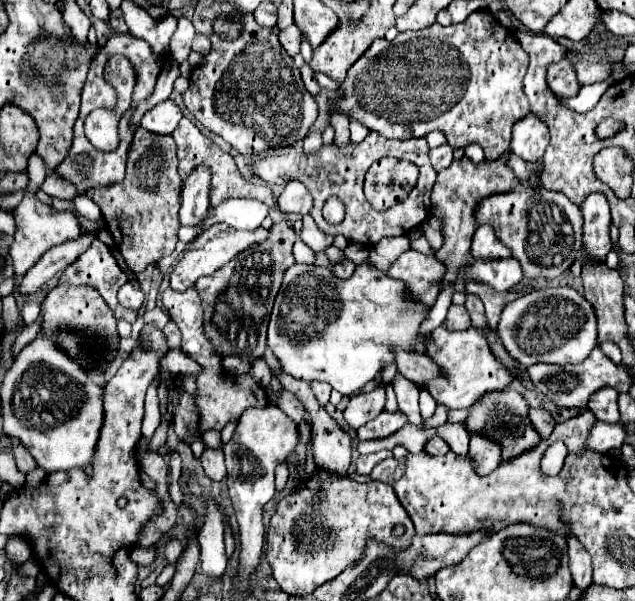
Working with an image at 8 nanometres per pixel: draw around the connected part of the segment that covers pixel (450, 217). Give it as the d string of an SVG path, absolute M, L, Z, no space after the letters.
M504 154L498 160L482 160L478 164L474 164L470 158L464 156L460 160L454 160L446 170L438 172L438 180L434 184L432 216L436 216L442 222L442 236L444 236L444 244L436 252L438 260L442 260L446 264L446 268L448 268L444 280L442 280L442 288L456 280L456 272L458 272L460 266L464 266L464 262L472 262L470 242L472 242L472 234L478 228L478 224L476 224L476 208L478 208L482 198L488 198L488 194L492 194L493 178L490 177L496 175L496 178L494 178L494 186L496 186L494 194L510 192L514 188L516 176L514 176L514 170L506 164L508 156L510 154Z

